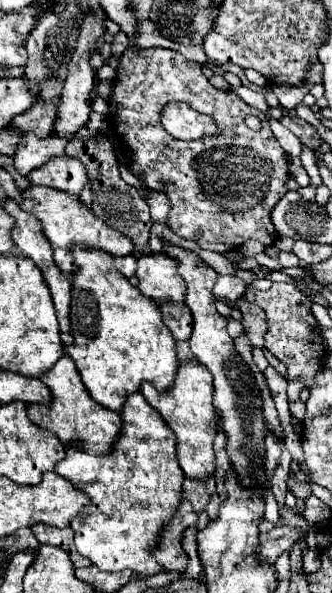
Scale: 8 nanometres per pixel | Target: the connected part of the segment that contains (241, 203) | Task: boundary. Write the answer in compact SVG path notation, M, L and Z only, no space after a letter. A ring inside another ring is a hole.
M126 49L118 63L118 75L114 79L112 97L110 97L110 117L114 123L116 135L134 151L134 171L146 179L150 189L162 189L172 203L170 213L170 229L184 237L196 241L202 249L210 249L216 253L228 253L238 249L244 241L256 239L264 245L272 245L278 237L274 225L270 223L270 207L282 199L288 179L288 155L280 147L278 139L270 131L268 117L250 107L232 91L220 91L210 85L210 81L202 75L198 63L188 61L184 55L172 49ZM168 101L186 101L196 111L208 113L218 123L216 141L178 141L174 139L160 123L162 107ZM246 115L258 115L262 119L262 131L252 131L246 127Z

